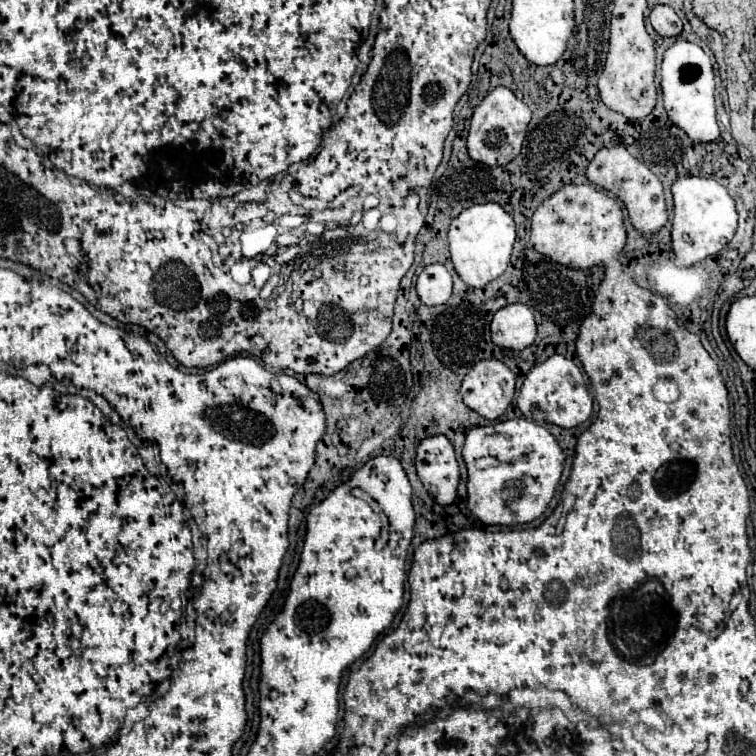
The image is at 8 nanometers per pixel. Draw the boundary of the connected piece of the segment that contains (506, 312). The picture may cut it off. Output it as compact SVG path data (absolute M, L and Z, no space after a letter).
M510 304L494 314L490 332L496 346L524 350L536 338L536 322L526 304Z

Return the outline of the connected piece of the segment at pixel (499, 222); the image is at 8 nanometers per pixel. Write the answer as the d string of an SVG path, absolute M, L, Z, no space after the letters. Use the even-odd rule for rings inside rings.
M496 202L476 204L464 210L452 220L450 232L450 256L456 274L472 288L484 288L488 282L496 280L508 268L512 246L516 240L516 228L512 216Z

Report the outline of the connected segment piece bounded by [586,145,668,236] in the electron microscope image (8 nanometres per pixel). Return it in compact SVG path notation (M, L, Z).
M614 145L610 150L598 150L586 168L586 178L596 186L602 186L604 190L612 192L624 202L624 206L630 212L630 222L640 234L652 236L668 222L664 188L660 180L652 170L644 168L634 156L630 156L624 146Z

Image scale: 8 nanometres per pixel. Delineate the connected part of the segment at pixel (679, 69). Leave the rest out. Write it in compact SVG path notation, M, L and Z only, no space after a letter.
M678 40L664 54L662 68L662 98L664 108L670 120L682 128L692 142L708 144L720 142L720 128L716 124L716 108L714 108L714 68L708 54L698 46L686 40Z

